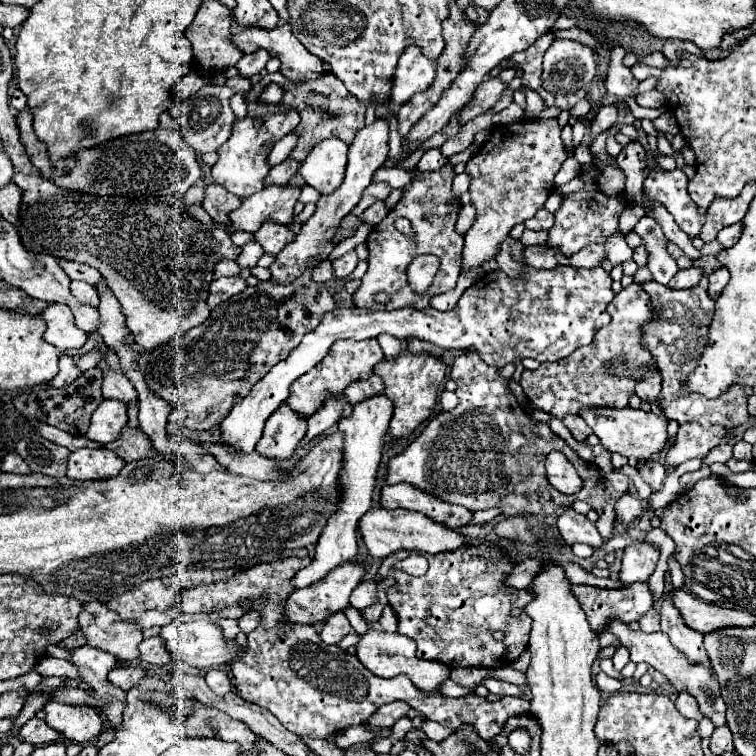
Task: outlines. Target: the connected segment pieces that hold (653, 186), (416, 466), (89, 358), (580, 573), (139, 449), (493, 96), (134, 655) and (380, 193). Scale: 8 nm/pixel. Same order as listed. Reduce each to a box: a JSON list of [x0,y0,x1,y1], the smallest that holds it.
[[643,169,705,237],[389,349,607,517],[75,351,103,371],[563,563,623,589],[105,425,155,461],[463,77,507,123],[79,603,141,661],[353,183,391,217]]

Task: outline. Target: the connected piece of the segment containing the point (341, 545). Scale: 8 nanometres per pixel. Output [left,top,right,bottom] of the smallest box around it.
[291,393,393,589]

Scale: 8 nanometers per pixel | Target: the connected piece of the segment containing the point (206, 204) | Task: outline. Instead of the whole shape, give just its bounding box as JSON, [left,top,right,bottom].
[203,183,241,227]

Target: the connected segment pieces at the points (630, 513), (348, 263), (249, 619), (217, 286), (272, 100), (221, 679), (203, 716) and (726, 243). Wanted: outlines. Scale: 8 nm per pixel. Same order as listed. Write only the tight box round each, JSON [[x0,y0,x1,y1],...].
[[615,493,643,525],[333,249,359,277],[238,611,260,634],[209,275,247,305],[259,83,283,105],[205,669,233,695],[185,707,257,751],[717,223,741,247]]

